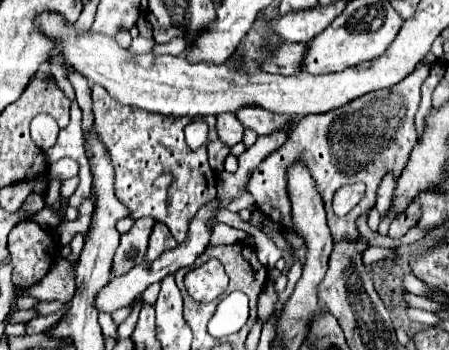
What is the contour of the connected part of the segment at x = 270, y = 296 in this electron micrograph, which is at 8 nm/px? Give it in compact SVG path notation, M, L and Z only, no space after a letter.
M267 282L259 296L259 320L261 322L267 322L267 318L273 314L275 302L277 302L277 292L273 288L273 282Z

